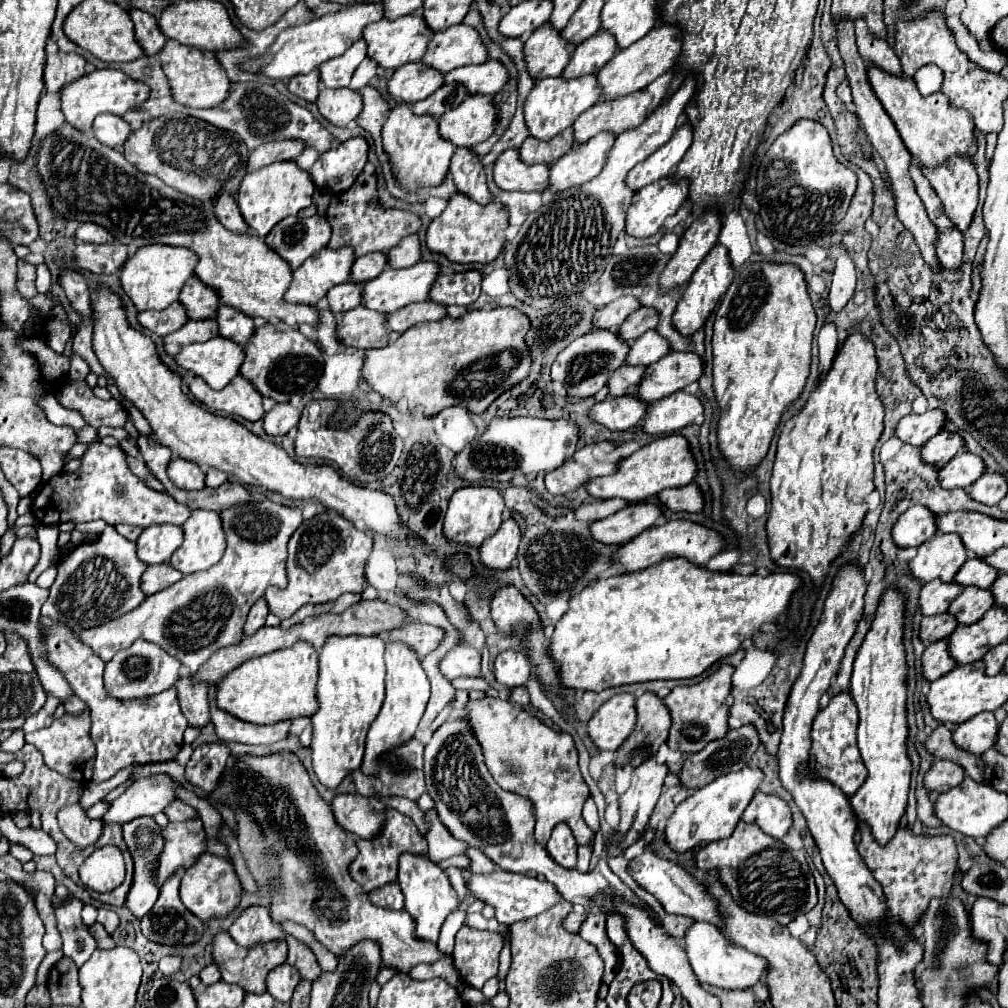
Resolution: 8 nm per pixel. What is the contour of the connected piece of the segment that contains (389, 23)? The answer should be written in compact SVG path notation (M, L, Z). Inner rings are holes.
M413 12L413 14L407 14L407 16L401 16L397 20L379 20L379 22L373 22L365 28L365 34L363 38L367 40L367 54L377 60L377 64L381 64L383 68L399 68L407 62L419 62L425 54L425 50L429 48L429 42L431 42L431 36L433 36L433 30L427 26L425 18L419 14L419 12Z

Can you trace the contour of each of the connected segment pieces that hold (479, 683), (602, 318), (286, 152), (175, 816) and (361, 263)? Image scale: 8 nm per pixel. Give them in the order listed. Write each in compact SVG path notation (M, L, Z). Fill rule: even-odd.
M459 678L453 684L455 688L465 688L465 690L481 690L481 692L489 690L489 684L485 682L485 678Z
M623 296L619 300L599 308L597 316L593 318L593 326L617 330L627 320L627 316L639 308L641 308L641 304L639 304L639 300L635 300L635 296Z
M277 140L277 142L265 142L257 146L249 156L249 170L263 168L265 164L279 162L279 160L295 160L305 148L301 140Z
M175 800L173 804L169 804L169 808L165 808L165 814L169 816L171 822L185 822L185 820L193 820L199 816L195 808L191 808L189 804L181 800Z
M373 252L373 254L365 254L359 256L351 268L351 280L353 282L367 282L377 278L385 268L389 266L387 254L383 252Z

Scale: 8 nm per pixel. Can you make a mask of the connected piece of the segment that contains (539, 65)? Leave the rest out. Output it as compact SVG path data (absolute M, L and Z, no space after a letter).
M549 22L537 28L525 42L527 70L533 78L561 76L571 60L575 44L569 44Z

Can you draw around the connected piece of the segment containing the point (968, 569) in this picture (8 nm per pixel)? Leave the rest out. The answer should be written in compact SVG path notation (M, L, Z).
M971 556L961 570L955 576L955 582L961 586L979 586L979 588L991 588L991 584L997 580L999 570L991 568L983 558Z

